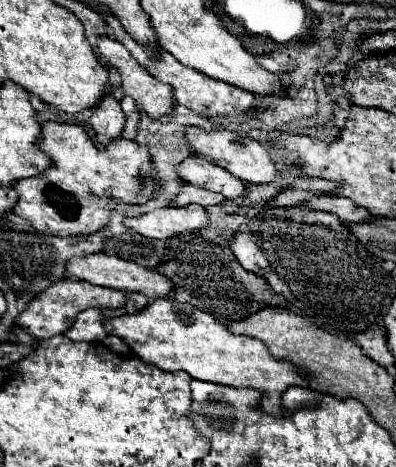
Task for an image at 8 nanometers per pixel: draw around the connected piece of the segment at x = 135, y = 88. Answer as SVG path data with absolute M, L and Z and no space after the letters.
M100 35L98 49L102 59L120 73L124 95L130 95L136 105L142 107L142 111L154 119L172 111L172 87L160 83L148 71L144 71L144 67L126 51L122 43L118 43L114 37Z

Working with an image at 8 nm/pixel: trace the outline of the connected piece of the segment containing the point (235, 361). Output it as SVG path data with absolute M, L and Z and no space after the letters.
M172 295L152 299L144 309L132 315L106 317L102 325L110 335L128 343L138 359L158 365L162 371L186 371L192 379L266 391L260 407L272 415L282 415L280 395L286 387L306 387L306 381L296 373L294 365L290 361L274 359L262 341L246 335L232 335L216 317L188 303L178 303Z

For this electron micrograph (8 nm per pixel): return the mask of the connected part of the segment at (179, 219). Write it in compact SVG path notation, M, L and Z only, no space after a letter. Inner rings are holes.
M200 205L186 207L162 207L140 217L126 217L126 227L150 239L168 239L178 233L194 231L208 223Z

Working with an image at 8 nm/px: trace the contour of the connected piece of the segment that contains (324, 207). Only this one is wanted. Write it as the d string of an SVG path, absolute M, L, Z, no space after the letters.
M312 197L308 203L304 203L304 207L308 209L316 209L316 211L328 211L338 215L342 221L352 221L352 223L360 223L362 219L370 219L370 213L362 207L356 207L350 199L346 197Z

